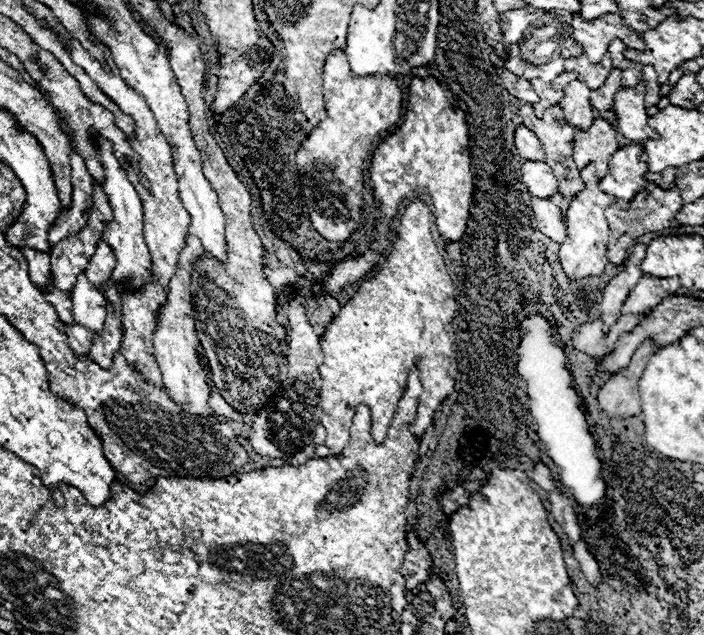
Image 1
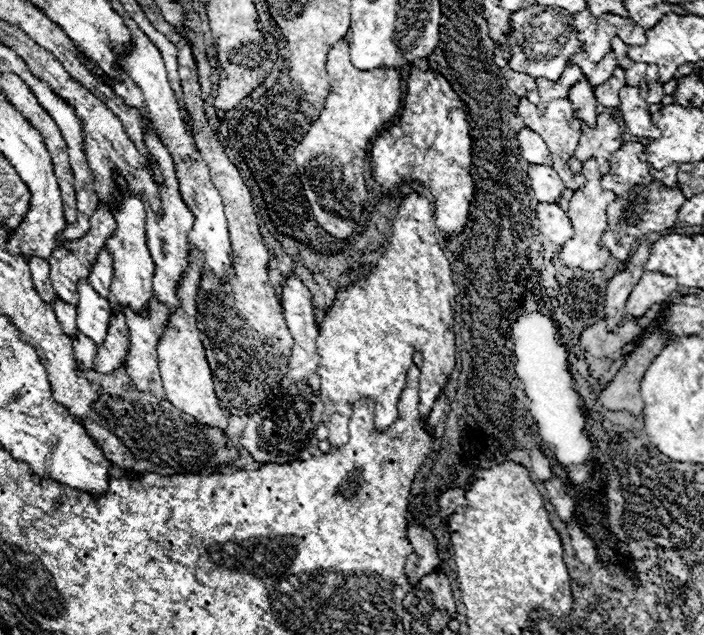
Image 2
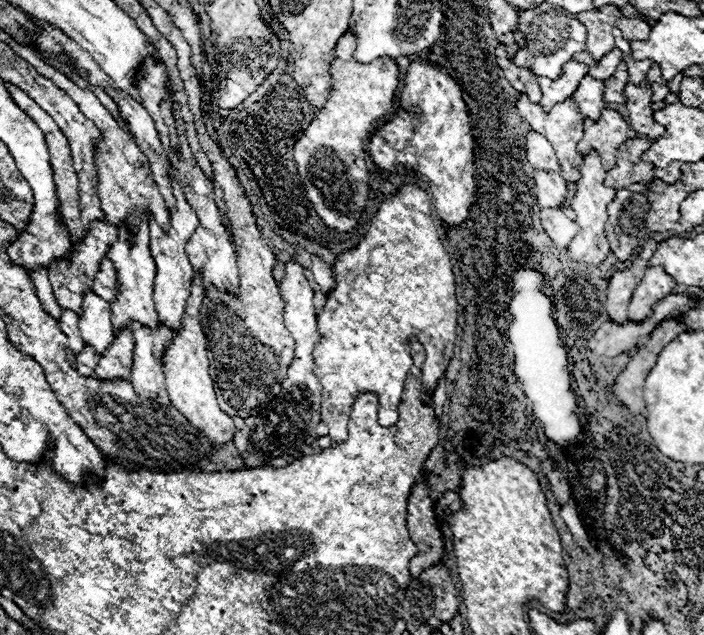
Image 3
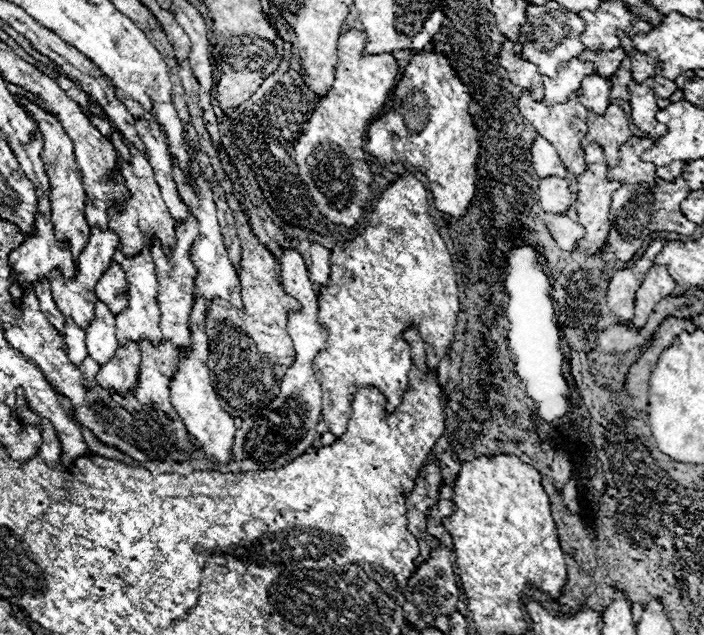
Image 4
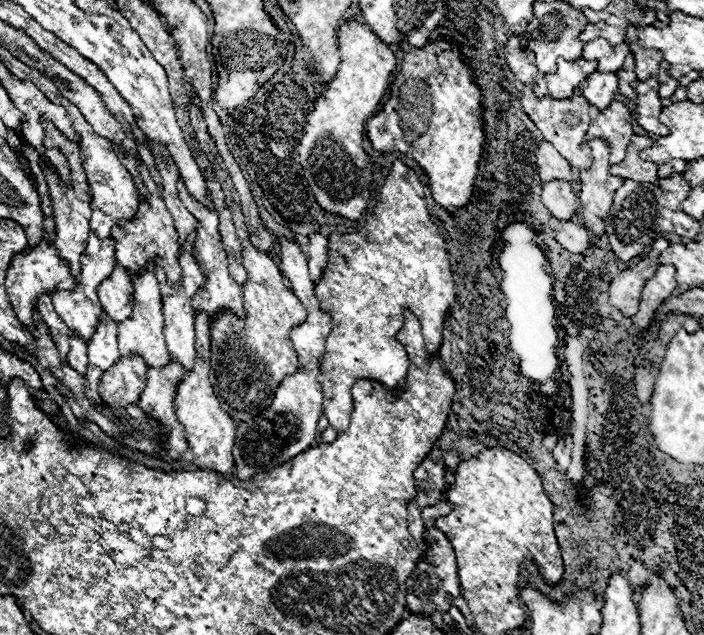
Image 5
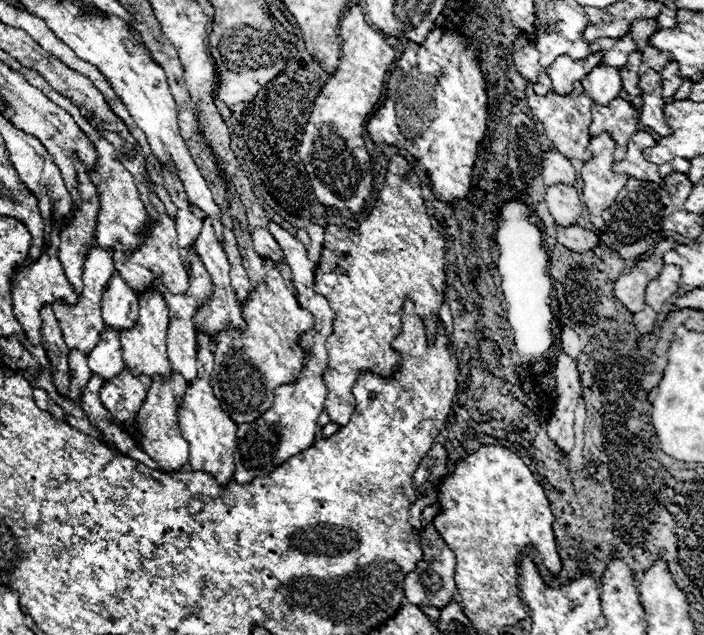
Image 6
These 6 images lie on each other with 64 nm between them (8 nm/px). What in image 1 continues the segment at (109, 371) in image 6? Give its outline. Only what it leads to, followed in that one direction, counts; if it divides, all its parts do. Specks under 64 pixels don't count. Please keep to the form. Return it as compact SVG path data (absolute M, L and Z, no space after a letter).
M80 274L76 278L70 300L72 300L72 310L74 310L74 320L80 322L82 326L88 326L90 332L98 334L106 318L108 302L104 294L86 278L86 274Z

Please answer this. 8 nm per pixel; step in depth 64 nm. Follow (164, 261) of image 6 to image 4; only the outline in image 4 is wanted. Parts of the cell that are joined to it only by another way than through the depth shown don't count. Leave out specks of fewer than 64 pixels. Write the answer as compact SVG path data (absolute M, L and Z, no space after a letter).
M122 136L124 144L130 148L130 162L122 160L120 154L118 154L118 170L122 174L122 180L124 180L124 186L128 188L128 202L124 204L124 208L118 212L114 208L108 210L108 228L110 230L116 230L116 234L120 236L120 244L122 244L122 250L126 254L138 254L144 246L144 238L152 238L154 234L164 242L164 250L172 248L172 238L174 238L174 220L160 196L160 188L154 180L154 172L150 168L150 162L148 158L136 150L136 146L132 146L132 142L126 140L126 136Z

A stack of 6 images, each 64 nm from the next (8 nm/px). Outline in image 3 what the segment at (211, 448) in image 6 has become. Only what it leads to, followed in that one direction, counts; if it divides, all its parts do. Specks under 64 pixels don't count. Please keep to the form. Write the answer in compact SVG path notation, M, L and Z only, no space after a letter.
M196 272L192 276L192 286L190 286L190 296L186 302L186 310L182 316L182 330L172 334L172 342L164 352L164 376L166 376L166 392L170 396L172 406L176 406L190 422L196 426L200 432L208 434L214 442L214 448L224 446L226 442L232 440L234 436L234 422L232 418L220 410L212 378L208 374L208 358L206 358L206 342L204 342L204 332L200 328L200 304L204 296L204 286L200 282L200 274Z

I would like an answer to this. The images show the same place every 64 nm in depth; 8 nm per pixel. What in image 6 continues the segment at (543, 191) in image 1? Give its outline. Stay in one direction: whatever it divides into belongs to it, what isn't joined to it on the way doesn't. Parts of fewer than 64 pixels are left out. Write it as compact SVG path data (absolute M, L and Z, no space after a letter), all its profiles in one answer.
M552 184L552 186L548 186L544 200L548 204L550 214L554 216L554 220L560 226L576 224L576 218L582 216L582 212L584 212L584 204L574 186Z

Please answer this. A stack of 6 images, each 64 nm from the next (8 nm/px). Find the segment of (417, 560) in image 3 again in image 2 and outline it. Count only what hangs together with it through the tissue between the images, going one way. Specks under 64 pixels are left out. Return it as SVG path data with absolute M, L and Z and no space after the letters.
M410 524L408 542L412 544L414 552L406 558L404 574L410 584L416 584L416 582L420 582L422 576L430 574L438 566L440 558L436 554L436 540L426 528L422 528L418 524Z

